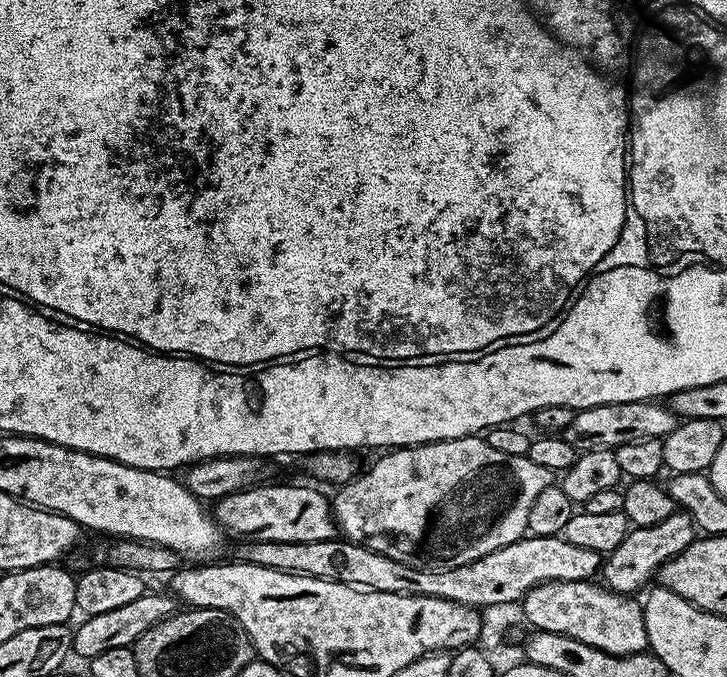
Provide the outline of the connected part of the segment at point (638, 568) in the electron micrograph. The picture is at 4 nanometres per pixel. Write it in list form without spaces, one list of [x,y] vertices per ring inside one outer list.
[[[678,510],[670,514],[663,522],[658,522],[658,526],[649,528],[632,528],[626,538],[613,552],[607,553],[606,559],[602,564],[603,583],[611,588],[613,592],[621,594],[636,594],[636,591],[647,582],[648,579],[655,577],[670,558],[674,558],[686,546],[690,546],[692,541],[697,539],[698,529],[688,517],[688,513]]]

